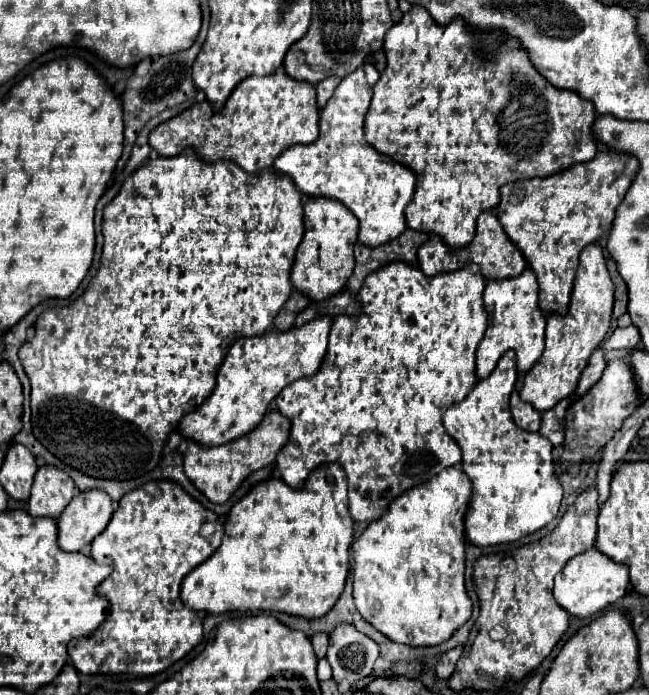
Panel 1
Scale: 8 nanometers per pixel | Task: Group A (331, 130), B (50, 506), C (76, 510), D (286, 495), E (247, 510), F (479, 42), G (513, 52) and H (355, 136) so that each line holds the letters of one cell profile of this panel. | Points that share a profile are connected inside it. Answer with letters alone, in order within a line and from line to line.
A H
B
C
D E
F G

